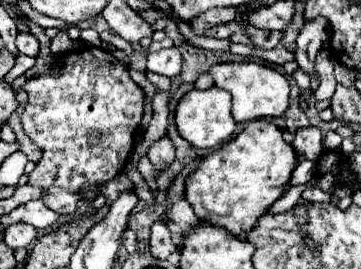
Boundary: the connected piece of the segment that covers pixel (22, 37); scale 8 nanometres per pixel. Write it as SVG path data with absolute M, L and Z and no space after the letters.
M19 31L17 33L17 49L19 49L19 53L35 57L39 51L39 41L35 39L35 35L31 31Z

